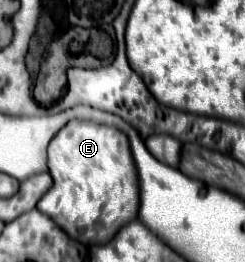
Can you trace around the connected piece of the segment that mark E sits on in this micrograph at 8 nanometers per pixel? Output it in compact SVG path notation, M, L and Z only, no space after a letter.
M69 121L49 145L49 173L53 187L37 209L51 217L71 239L85 245L105 245L119 227L139 213L139 177L129 139L115 127L91 121Z

